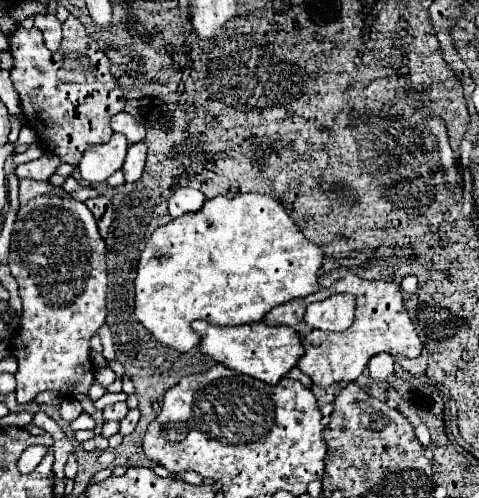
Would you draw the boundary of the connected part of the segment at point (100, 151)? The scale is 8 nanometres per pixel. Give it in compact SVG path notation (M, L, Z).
M114 133L106 145L90 147L78 165L82 179L90 183L106 181L114 171L122 169L126 151L128 151L128 141L120 133Z

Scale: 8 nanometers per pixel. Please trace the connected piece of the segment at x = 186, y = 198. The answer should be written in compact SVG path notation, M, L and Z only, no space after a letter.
M184 187L184 189L178 189L170 201L168 201L168 209L170 209L170 215L176 219L180 215L186 215L186 213L196 213L202 209L206 197L202 191L198 189L192 189L192 187Z

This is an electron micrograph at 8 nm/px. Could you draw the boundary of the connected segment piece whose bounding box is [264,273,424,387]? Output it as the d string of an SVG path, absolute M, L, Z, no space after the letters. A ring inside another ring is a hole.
M354 273L338 275L334 279L334 285L320 287L316 293L300 299L292 299L280 307L274 307L266 319L270 325L290 325L300 333L306 353L298 361L298 369L302 369L306 375L312 377L312 381L320 387L330 387L332 383L350 383L356 381L358 375L364 371L370 357L378 353L390 353L390 355L404 355L404 357L418 357L422 351L422 341L416 335L414 323L410 321L400 285L386 285L384 281L366 281L356 277ZM338 293L352 293L356 297L356 317L350 329L342 333L322 333L318 329L312 329L304 323L304 309L312 301L322 301L326 297L338 295Z

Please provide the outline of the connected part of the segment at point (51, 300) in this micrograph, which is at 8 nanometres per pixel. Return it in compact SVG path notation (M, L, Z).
M20 181L20 211L14 221L8 267L18 283L22 297L22 327L10 341L10 353L18 359L16 373L16 401L30 403L42 391L58 391L62 397L76 393L88 393L94 381L94 367L90 361L90 337L96 335L106 319L106 243L98 233L92 211L68 197L62 187L54 187L48 181Z

